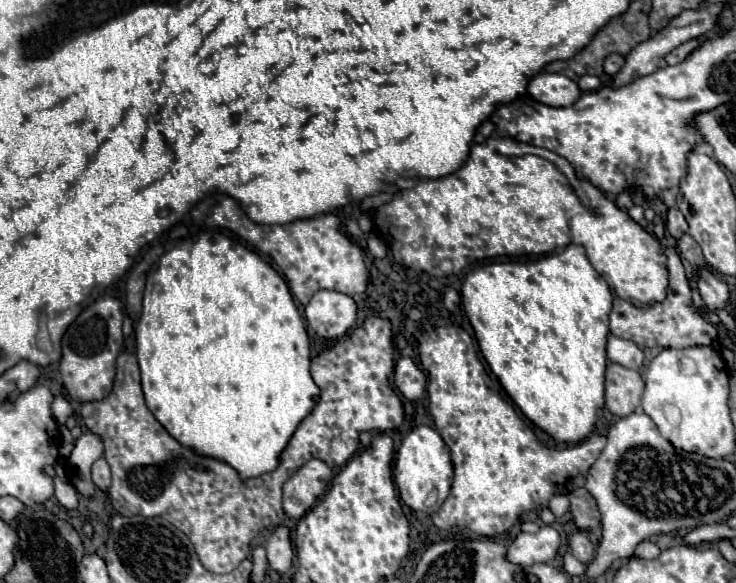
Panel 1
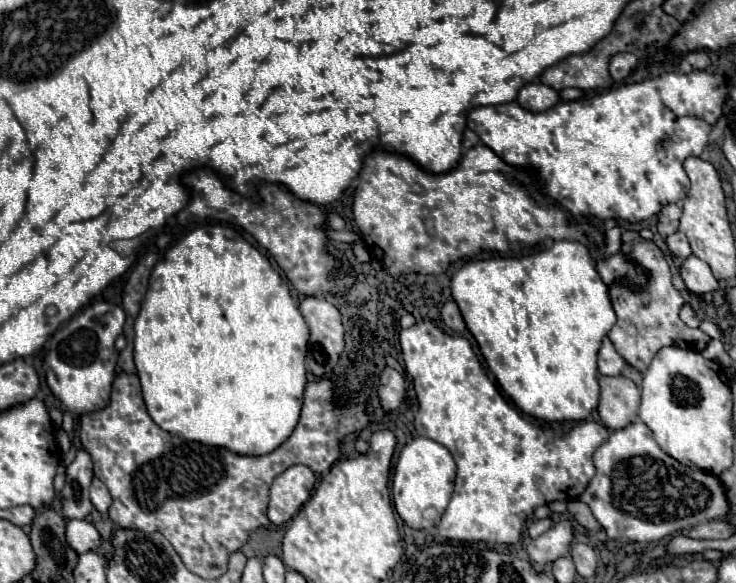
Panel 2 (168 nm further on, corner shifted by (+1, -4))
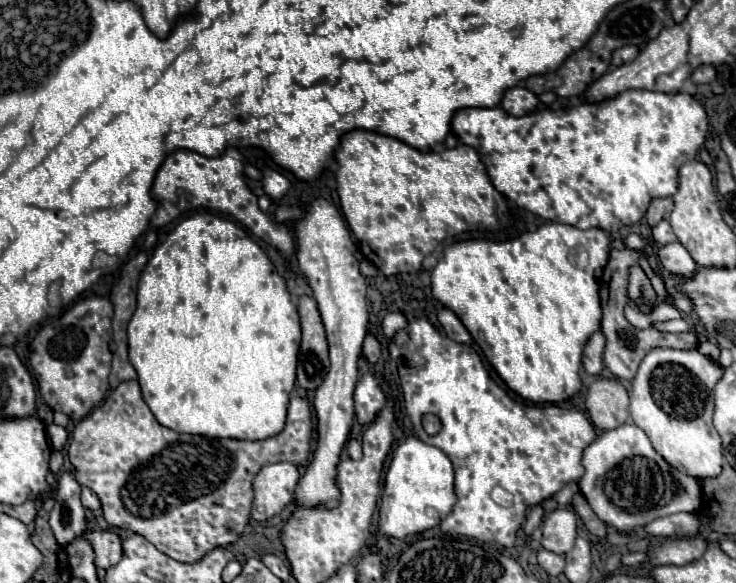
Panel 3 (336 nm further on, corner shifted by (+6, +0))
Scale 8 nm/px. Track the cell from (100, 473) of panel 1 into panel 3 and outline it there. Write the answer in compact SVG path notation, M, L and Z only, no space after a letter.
M84 488L82 490L82 504L88 510L98 510L100 508L100 498L90 488Z

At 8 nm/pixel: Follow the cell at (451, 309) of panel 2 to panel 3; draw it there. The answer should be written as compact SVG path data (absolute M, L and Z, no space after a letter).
M440 308L438 310L438 320L440 324L444 326L446 334L450 338L454 338L456 342L466 342L466 344L472 344L472 336L468 334L468 330L464 328L464 324L460 322L460 318L450 310L450 308Z

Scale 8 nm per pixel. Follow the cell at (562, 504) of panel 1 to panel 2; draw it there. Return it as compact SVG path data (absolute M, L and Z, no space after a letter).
M549 516L549 518L545 518L545 520L534 521L528 529L530 537L537 538L541 534L545 533L551 524L553 524L553 522L551 522L551 516Z

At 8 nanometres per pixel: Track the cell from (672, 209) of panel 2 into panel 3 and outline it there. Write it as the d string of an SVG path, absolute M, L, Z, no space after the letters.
M656 198L654 202L650 202L650 208L646 212L646 220L648 220L650 228L654 228L660 220L668 220L672 208L674 208L672 198Z

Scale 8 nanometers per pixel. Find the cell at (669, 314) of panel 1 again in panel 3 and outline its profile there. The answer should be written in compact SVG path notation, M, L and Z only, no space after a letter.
M612 250L610 260L604 268L604 284L600 288L600 300L602 300L602 332L606 336L606 350L604 350L604 366L618 378L632 380L638 372L638 366L642 358L652 348L680 348L680 350L692 350L698 346L698 334L696 332L660 332L656 328L648 330L636 330L624 316L624 308L628 306L628 270L638 264L642 258L642 250Z

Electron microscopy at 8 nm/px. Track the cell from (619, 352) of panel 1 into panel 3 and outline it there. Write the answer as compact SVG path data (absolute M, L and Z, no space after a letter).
M600 330L590 336L590 340L584 348L584 360L582 360L588 374L600 374L602 372L602 368L604 368L604 364L602 364L604 344L606 344L606 338Z

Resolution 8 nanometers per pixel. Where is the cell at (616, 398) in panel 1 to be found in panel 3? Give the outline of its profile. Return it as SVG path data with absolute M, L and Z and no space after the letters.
M598 378L588 386L586 408L598 430L612 430L628 422L628 390L612 378Z

